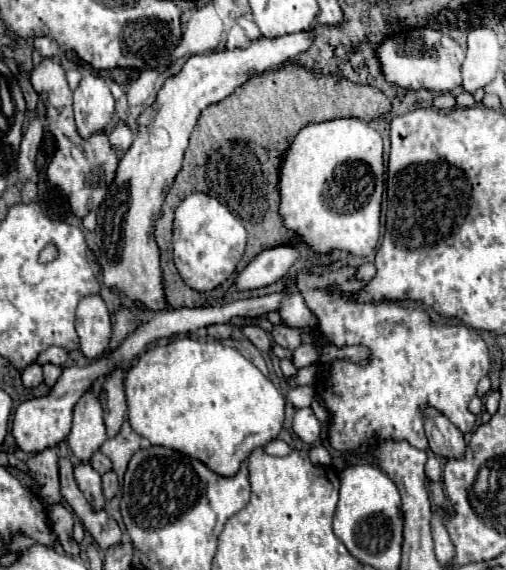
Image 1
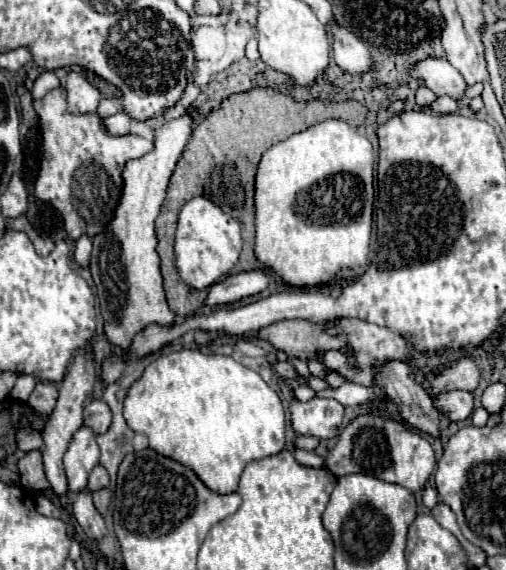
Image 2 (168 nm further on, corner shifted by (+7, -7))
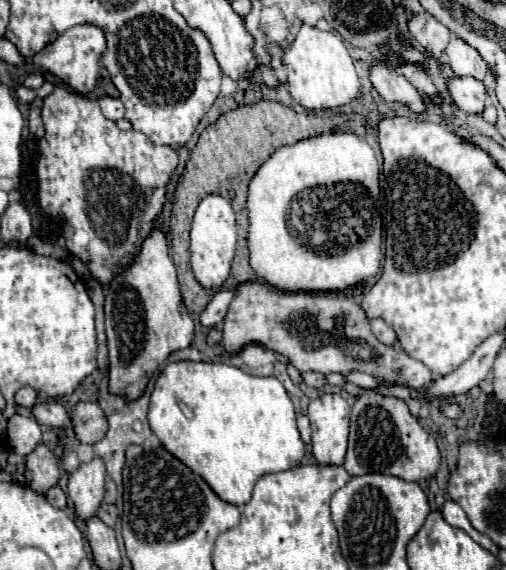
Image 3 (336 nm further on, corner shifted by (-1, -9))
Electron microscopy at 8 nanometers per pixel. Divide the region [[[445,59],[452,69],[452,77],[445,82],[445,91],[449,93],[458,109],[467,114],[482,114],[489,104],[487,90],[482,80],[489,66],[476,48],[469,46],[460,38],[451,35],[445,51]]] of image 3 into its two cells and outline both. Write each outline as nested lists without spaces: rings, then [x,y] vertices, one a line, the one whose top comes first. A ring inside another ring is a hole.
[[[451,35],[451,40],[447,45],[445,59],[452,69],[452,76],[455,77],[471,77],[482,81],[489,69],[476,48],[454,35]]]
[[[452,76],[445,82],[445,91],[449,93],[458,109],[467,114],[482,114],[489,104],[489,97],[484,84],[471,77]]]

